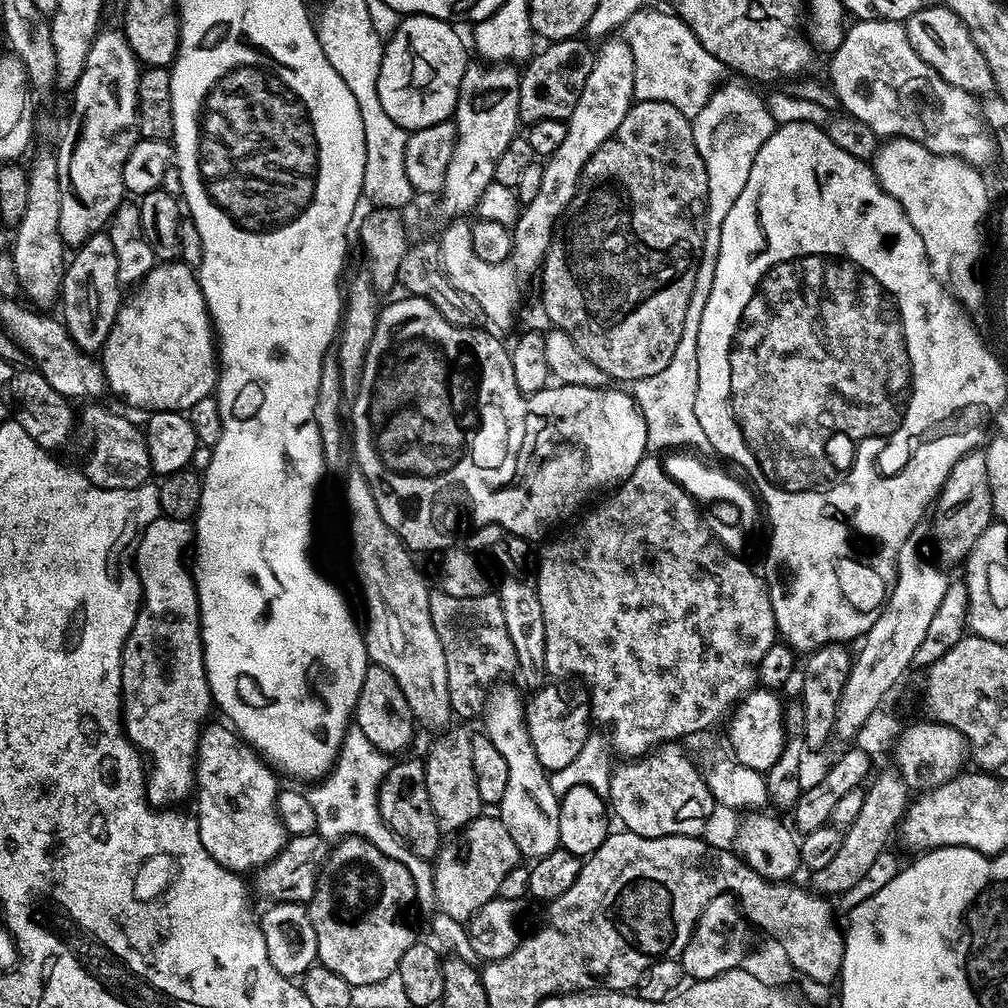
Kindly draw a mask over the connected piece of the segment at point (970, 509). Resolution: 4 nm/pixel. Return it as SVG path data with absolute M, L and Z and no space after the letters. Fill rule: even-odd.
M983 451L968 452L950 470L942 496L956 503L948 504L936 516L936 552L944 560L961 560L973 551L976 540L993 522L990 483L987 481L986 458Z

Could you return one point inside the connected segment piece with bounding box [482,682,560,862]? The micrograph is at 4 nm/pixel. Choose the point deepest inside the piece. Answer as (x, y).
(529, 809)

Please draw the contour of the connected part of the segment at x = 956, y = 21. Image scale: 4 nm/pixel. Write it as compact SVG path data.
M933 6L918 10L906 21L910 46L916 53L951 86L961 88L963 92L975 98L984 98L995 89L994 74L990 74L990 66L986 66L986 58L982 58L982 50L974 42L970 30L950 9Z

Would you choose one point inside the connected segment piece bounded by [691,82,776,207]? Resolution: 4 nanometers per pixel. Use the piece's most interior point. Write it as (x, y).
(735, 122)

